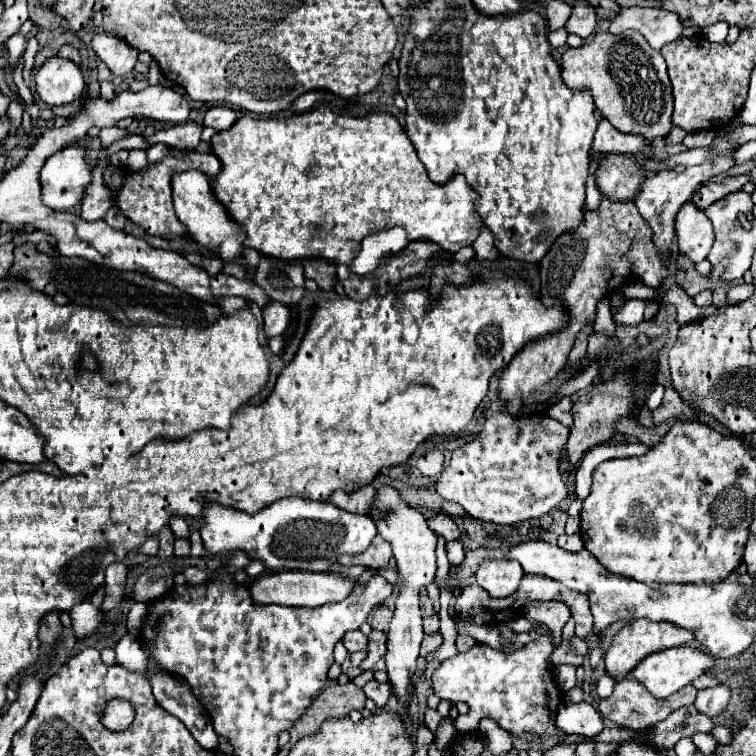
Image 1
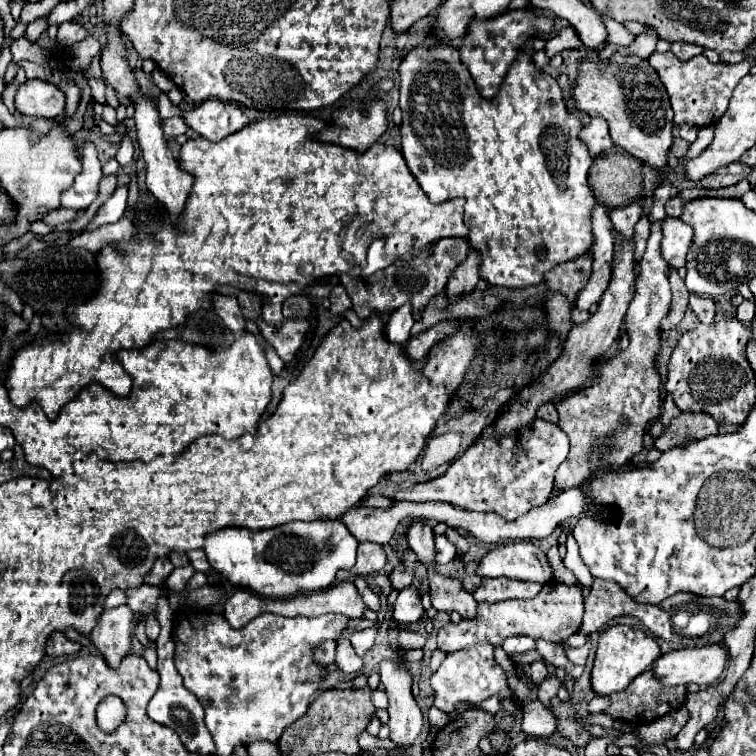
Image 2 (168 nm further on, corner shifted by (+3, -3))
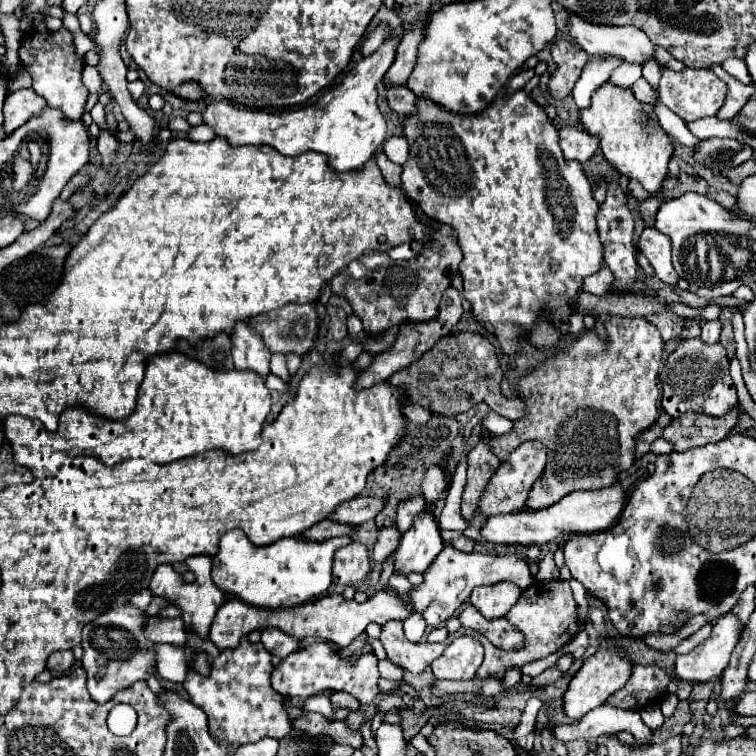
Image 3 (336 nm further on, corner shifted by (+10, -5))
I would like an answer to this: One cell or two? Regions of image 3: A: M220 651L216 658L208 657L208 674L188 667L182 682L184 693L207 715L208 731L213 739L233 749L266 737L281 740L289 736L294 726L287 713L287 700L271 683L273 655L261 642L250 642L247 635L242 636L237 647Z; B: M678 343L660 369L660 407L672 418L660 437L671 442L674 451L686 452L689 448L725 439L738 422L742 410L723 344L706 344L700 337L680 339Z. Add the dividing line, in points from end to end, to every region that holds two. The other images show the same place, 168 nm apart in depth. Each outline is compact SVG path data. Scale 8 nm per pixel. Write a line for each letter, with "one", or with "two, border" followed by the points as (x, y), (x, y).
A: one
B: two, border (738, 405), (723, 416), (708, 415), (699, 411), (686, 411), (672, 418)

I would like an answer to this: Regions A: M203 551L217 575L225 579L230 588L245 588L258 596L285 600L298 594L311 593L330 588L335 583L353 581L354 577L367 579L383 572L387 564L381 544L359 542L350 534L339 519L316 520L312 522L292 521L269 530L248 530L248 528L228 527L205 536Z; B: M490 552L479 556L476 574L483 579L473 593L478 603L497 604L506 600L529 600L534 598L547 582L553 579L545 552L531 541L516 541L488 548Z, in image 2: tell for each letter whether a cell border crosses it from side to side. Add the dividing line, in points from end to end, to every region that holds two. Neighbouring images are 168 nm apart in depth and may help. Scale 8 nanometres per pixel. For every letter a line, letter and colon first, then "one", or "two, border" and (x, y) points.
A: two, border (358, 543), (354, 563), (348, 568), (342, 568), (335, 575), (335, 582)
B: two, border (483, 579), (486, 577), (505, 576), (524, 581), (541, 582), (543, 584)

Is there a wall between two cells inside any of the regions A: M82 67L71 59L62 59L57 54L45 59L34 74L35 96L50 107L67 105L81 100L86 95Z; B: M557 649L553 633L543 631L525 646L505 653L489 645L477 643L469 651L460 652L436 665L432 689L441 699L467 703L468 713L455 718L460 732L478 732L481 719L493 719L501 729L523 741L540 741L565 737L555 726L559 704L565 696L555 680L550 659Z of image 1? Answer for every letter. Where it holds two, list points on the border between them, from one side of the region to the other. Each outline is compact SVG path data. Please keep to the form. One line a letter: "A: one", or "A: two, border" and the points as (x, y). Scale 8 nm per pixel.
A: one
B: one

